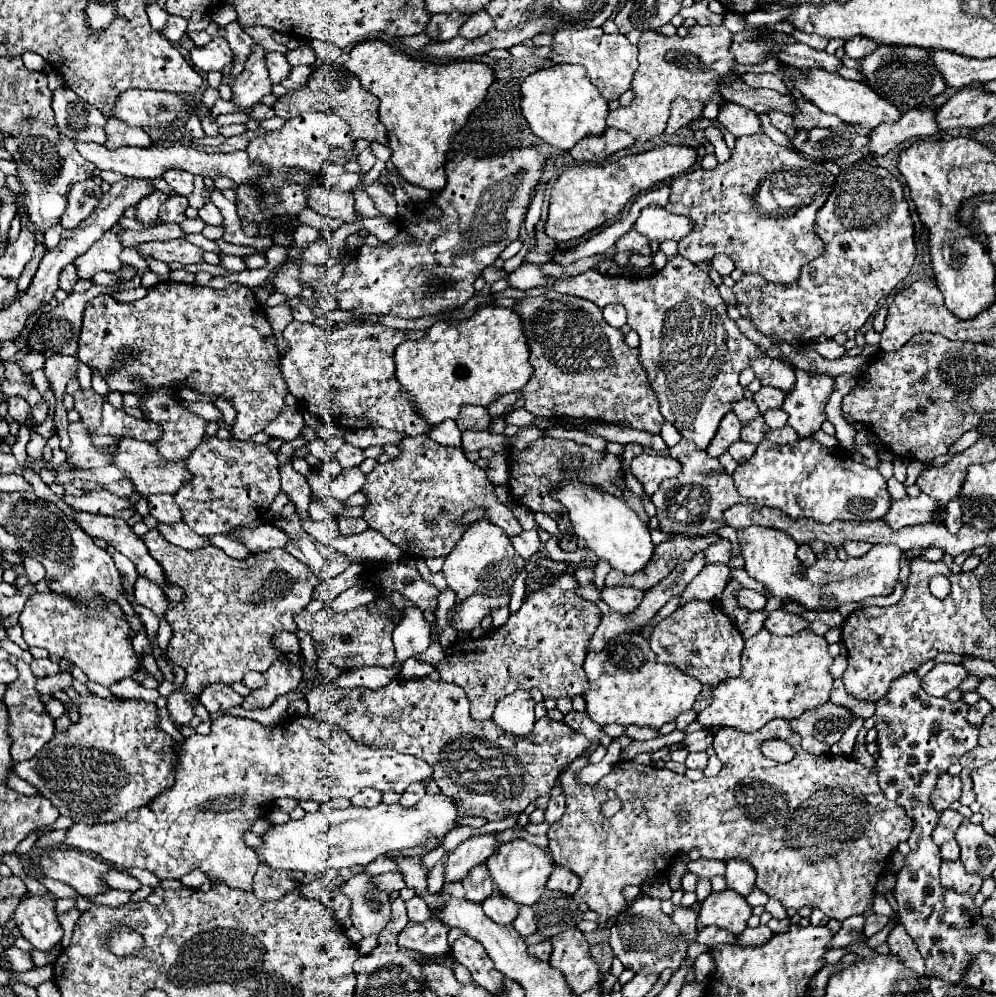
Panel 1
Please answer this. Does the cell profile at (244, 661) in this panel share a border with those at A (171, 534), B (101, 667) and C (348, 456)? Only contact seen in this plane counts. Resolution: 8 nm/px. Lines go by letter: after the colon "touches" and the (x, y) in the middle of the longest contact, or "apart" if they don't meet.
A: touches (178, 545)
B: apart
C: apart

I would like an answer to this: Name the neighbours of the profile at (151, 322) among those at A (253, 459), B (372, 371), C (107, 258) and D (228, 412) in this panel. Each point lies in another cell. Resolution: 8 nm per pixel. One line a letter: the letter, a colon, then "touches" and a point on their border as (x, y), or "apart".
A: touches (240, 439)
B: touches (282, 373)
C: apart
D: touches (232, 404)

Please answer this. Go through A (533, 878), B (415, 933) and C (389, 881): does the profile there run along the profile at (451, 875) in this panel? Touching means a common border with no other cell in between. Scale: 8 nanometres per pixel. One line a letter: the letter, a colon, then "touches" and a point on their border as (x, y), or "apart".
A: touches (491, 854)
B: apart
C: apart

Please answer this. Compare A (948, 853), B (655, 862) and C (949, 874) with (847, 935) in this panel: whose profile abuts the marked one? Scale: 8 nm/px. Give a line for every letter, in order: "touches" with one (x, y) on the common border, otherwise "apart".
A: apart
B: touches (852, 916)
C: apart

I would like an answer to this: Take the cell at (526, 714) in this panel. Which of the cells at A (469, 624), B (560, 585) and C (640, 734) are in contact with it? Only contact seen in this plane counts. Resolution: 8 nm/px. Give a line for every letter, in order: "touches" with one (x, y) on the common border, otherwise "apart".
A: apart
B: touches (505, 696)
C: apart

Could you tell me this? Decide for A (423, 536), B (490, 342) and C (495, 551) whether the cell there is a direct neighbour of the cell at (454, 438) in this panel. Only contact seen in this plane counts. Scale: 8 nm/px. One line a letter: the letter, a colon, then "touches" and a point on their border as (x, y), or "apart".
A: touches (440, 443)
B: touches (442, 422)
C: apart

